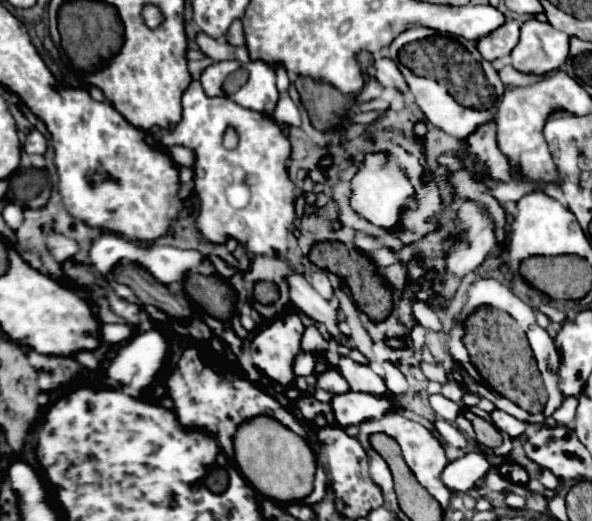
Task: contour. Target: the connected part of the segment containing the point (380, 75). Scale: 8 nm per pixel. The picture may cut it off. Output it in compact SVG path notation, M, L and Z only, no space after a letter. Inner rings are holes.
M377 58L375 60L375 72L377 72L377 80L385 88L393 88L393 90L399 90L403 94L409 92L407 82L403 80L403 74L399 72L397 64L391 58Z

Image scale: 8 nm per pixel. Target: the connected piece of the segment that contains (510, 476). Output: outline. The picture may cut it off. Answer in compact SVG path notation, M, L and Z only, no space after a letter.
M505 463L499 468L499 472L505 476L507 480L511 480L511 482L527 484L527 480L529 480L527 472L525 472L525 470L523 470L519 464Z

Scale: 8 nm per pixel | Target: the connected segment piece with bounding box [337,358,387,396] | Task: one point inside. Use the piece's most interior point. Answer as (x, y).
(361, 378)

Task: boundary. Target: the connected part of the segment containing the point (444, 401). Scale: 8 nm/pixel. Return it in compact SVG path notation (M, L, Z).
M433 394L431 396L431 408L435 410L435 414L447 422L453 422L459 412L461 412L461 406L449 398L445 398L443 394Z

